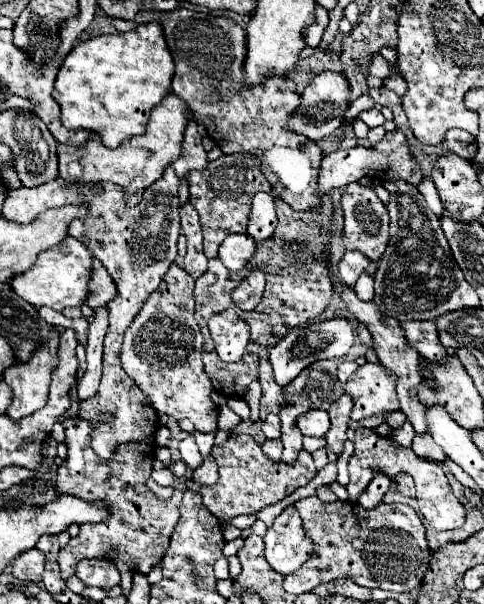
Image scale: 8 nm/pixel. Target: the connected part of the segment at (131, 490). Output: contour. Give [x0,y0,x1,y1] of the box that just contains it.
[56,417,182,579]

